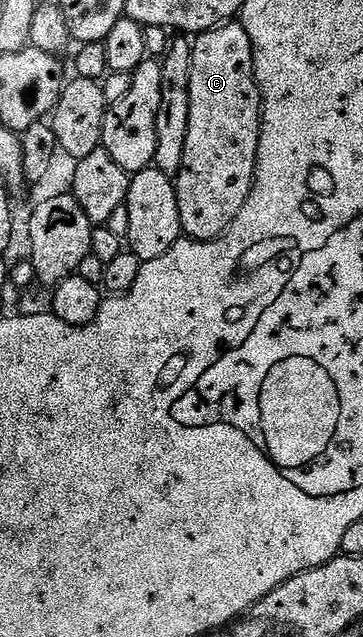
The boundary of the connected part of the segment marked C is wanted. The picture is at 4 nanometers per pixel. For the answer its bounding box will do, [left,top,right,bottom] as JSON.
[176,20,262,241]

